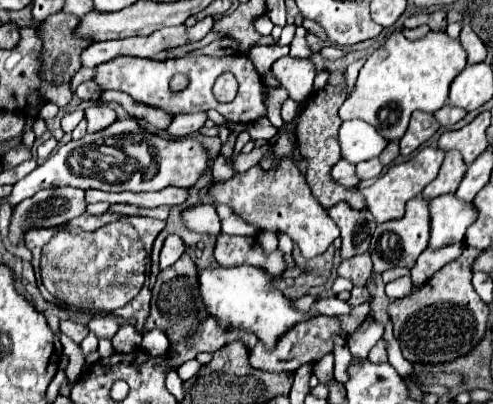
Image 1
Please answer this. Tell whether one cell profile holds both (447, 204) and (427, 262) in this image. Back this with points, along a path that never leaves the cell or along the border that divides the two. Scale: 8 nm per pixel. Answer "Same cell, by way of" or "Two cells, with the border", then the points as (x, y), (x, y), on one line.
Two cells, with the border (427, 248), (431, 250), (438, 250), (441, 248), (446, 248), (450, 245), (454, 245), (454, 243), (463, 242)

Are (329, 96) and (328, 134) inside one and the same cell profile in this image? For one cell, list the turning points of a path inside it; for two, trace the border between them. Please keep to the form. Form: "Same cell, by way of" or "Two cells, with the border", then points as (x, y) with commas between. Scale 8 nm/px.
Same cell, by way of (321, 115)

